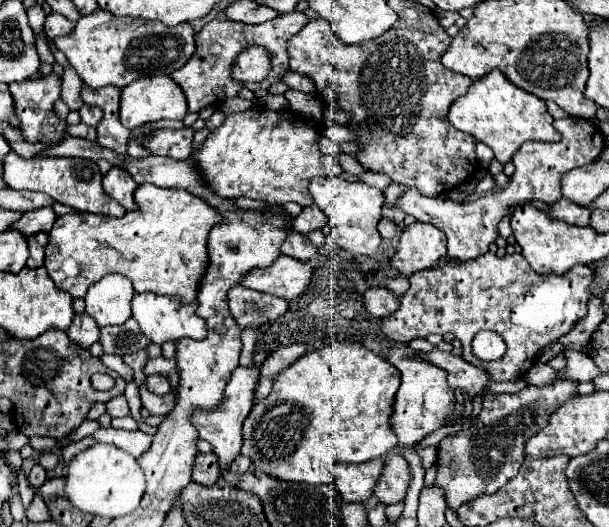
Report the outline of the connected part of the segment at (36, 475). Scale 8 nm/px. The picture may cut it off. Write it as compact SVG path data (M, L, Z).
M35 464L35 466L31 468L31 472L27 474L27 480L29 480L29 484L31 484L33 488L39 488L39 486L45 482L45 470Z

